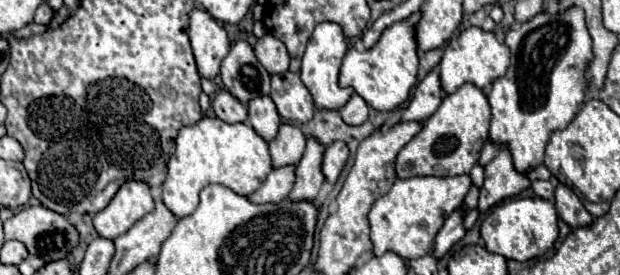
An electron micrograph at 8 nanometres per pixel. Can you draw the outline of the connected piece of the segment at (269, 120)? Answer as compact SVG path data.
M270 96L252 98L252 102L248 102L248 124L268 142L278 134L280 116Z

